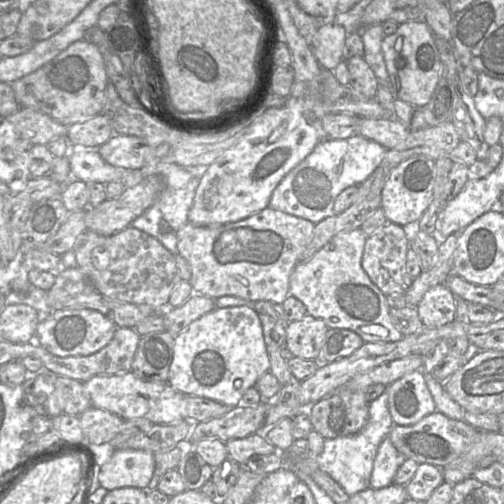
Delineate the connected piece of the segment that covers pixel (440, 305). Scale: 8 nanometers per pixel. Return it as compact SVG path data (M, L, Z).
M439 284L430 288L415 308L424 327L439 327L457 320L458 300L445 284Z

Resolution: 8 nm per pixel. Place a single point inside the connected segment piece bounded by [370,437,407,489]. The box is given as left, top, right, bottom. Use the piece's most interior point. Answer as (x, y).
(388, 459)

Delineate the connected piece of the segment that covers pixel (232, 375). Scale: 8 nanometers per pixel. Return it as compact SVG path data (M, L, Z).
M248 306L215 308L175 336L168 383L184 395L209 398L233 408L239 404L245 391L254 387L269 369L270 357L256 311Z

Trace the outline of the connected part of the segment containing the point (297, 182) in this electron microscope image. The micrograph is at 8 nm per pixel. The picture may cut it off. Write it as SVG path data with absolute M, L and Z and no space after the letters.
M357 134L346 139L324 139L274 189L268 207L317 224L333 214L335 198L344 189L360 185L383 160L387 149Z

